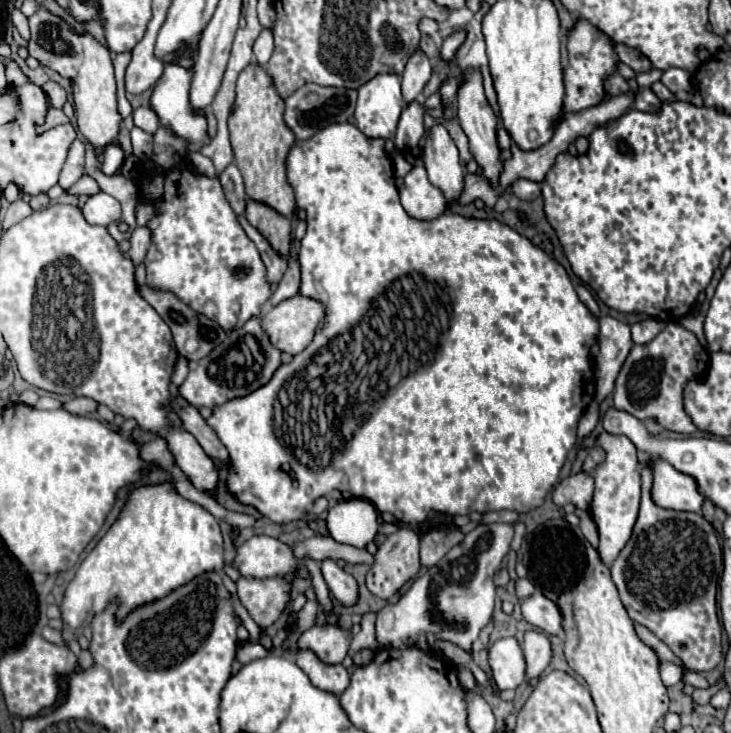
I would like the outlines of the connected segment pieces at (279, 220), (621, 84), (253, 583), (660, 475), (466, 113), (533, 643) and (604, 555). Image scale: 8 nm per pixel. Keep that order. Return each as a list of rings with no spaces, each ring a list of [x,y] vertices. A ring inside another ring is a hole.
[[[247,201],[247,211],[245,211],[247,221],[269,241],[269,245],[281,255],[289,257],[289,241],[291,241],[291,221],[271,207],[257,203],[257,201]]]
[[[613,73],[605,79],[605,91],[607,91],[607,95],[621,95],[621,93],[629,91],[629,85],[619,73]]]
[[[239,577],[237,595],[241,605],[249,611],[251,619],[261,627],[271,627],[291,603],[293,583],[285,577],[253,579]]]
[[[653,459],[655,483],[653,483],[653,501],[659,507],[675,511],[693,511],[701,513],[705,497],[697,493],[697,481],[685,473],[677,473],[673,465],[663,459]]]
[[[467,67],[465,69],[465,81],[459,87],[457,93],[457,117],[461,123],[461,129],[465,131],[467,139],[469,139],[469,151],[473,155],[473,159],[477,161],[477,165],[481,167],[483,177],[491,183],[491,187],[499,185],[499,177],[503,173],[503,161],[501,161],[501,149],[497,143],[497,127],[499,127],[499,117],[493,111],[493,107],[489,105],[485,93],[483,93],[483,83],[481,83],[481,73]]]
[[[539,631],[525,633],[523,655],[525,655],[525,663],[527,663],[527,679],[541,677],[549,665],[549,659],[551,659],[549,637]]]
[[[601,431],[597,435],[597,445],[601,445],[607,451],[607,457],[591,473],[591,477],[595,479],[595,491],[593,491],[593,501],[591,501],[591,519],[597,525],[599,539],[601,539],[599,549],[597,549],[599,557],[605,565],[611,565],[617,559],[619,551],[629,541],[633,525],[637,521],[639,501],[641,501],[639,459],[637,459],[637,447],[625,435],[613,435],[613,433]]]

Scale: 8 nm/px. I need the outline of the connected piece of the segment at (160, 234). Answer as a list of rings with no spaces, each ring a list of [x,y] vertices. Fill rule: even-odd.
[[[181,163],[169,173],[169,179],[163,179],[163,195],[153,205],[157,213],[147,223],[153,233],[145,257],[147,285],[173,293],[193,311],[217,321],[225,331],[239,329],[245,321],[257,317],[271,297],[271,285],[265,279],[259,251],[225,201],[217,177],[193,173]]]

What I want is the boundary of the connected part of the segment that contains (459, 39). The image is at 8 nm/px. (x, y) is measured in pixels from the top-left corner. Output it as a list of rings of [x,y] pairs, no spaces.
[[[465,29],[453,31],[449,37],[443,39],[443,43],[441,43],[441,47],[439,47],[439,57],[441,57],[445,63],[455,61],[455,53],[457,53],[459,47],[465,43],[465,39],[467,39],[467,31],[465,31]]]

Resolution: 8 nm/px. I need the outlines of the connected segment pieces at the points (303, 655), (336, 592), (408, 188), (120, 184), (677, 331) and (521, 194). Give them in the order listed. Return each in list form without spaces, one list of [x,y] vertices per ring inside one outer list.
[[[297,651],[297,665],[307,673],[311,683],[327,693],[341,695],[349,687],[349,673],[343,665],[325,665],[309,651]]]
[[[323,561],[321,569],[333,597],[341,603],[341,607],[355,607],[359,601],[359,589],[353,575],[345,573],[335,561]]]
[[[421,165],[413,167],[405,175],[405,183],[401,187],[401,205],[411,217],[421,221],[433,221],[447,209],[443,193],[435,185],[431,185]]]
[[[85,141],[85,169],[87,169],[87,175],[91,175],[99,189],[113,195],[121,205],[123,205],[123,217],[121,221],[125,223],[125,233],[119,231],[119,225],[109,225],[107,231],[109,235],[115,239],[115,241],[123,241],[123,239],[129,239],[129,235],[133,233],[135,229],[135,217],[133,217],[133,209],[137,205],[137,187],[131,179],[123,177],[123,175],[115,175],[115,177],[107,177],[103,173],[99,173],[99,169],[95,167],[95,159],[93,159],[93,145],[89,145],[89,141]]]
[[[667,325],[653,341],[633,345],[615,383],[615,407],[629,411],[641,421],[655,419],[669,431],[691,435],[697,429],[683,411],[681,393],[685,383],[693,377],[703,377],[707,367],[709,353],[699,345],[695,333],[681,325]]]
[[[517,179],[517,181],[511,185],[511,189],[513,189],[513,193],[515,193],[519,199],[525,199],[525,201],[537,199],[537,197],[541,195],[539,183],[529,181],[529,179]]]

